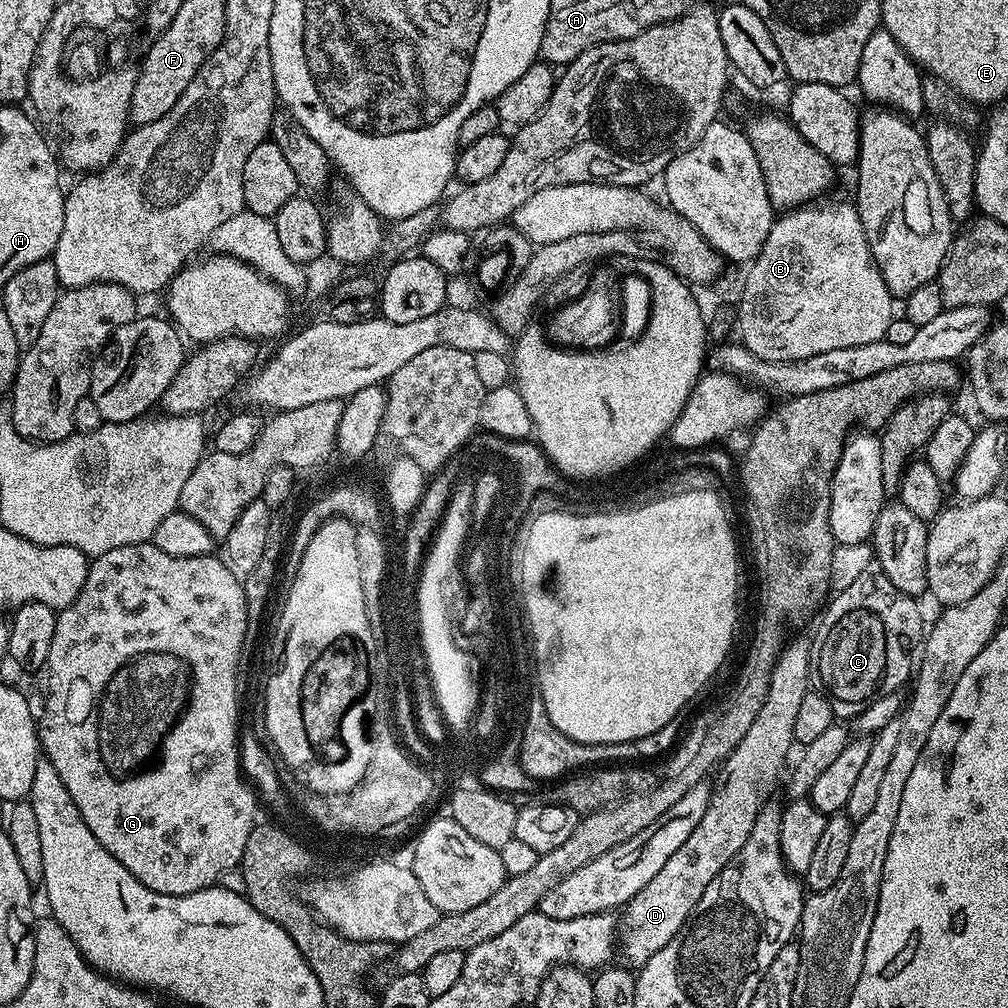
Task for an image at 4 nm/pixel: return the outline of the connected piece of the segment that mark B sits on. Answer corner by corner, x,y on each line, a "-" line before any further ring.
821,199
794,208
783,213
781,218
773,219
772,229
762,246
762,250
756,255
750,267
747,269
748,277
744,280
744,289
740,292
740,336
745,348
751,350
758,358
771,360
772,362
786,362
787,360
805,360
814,358
814,354
826,354
826,350
839,350
841,346
866,346
866,342
878,342
884,339
886,330
894,318
892,303
894,297
892,291
886,286
878,266
872,260
870,246
866,242
866,234
862,230
862,222
856,213
855,203
844,200

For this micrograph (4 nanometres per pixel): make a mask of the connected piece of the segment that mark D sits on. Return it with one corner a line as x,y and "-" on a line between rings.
789,639
776,659
774,670
770,674
770,690
766,690
766,702
754,718
754,726
746,730
746,738
738,742
719,769
720,785
711,789
706,814
702,822
694,826
694,831
670,858
666,866
634,894
629,904
625,904
618,916
618,952
624,955
633,969
644,967
662,946
666,946
682,930
690,914
698,906
706,886
746,846
750,830
764,807
772,787
780,780
780,771
788,760
788,751
794,748
792,731
802,698
810,691
810,669
814,664
814,648
804,640

